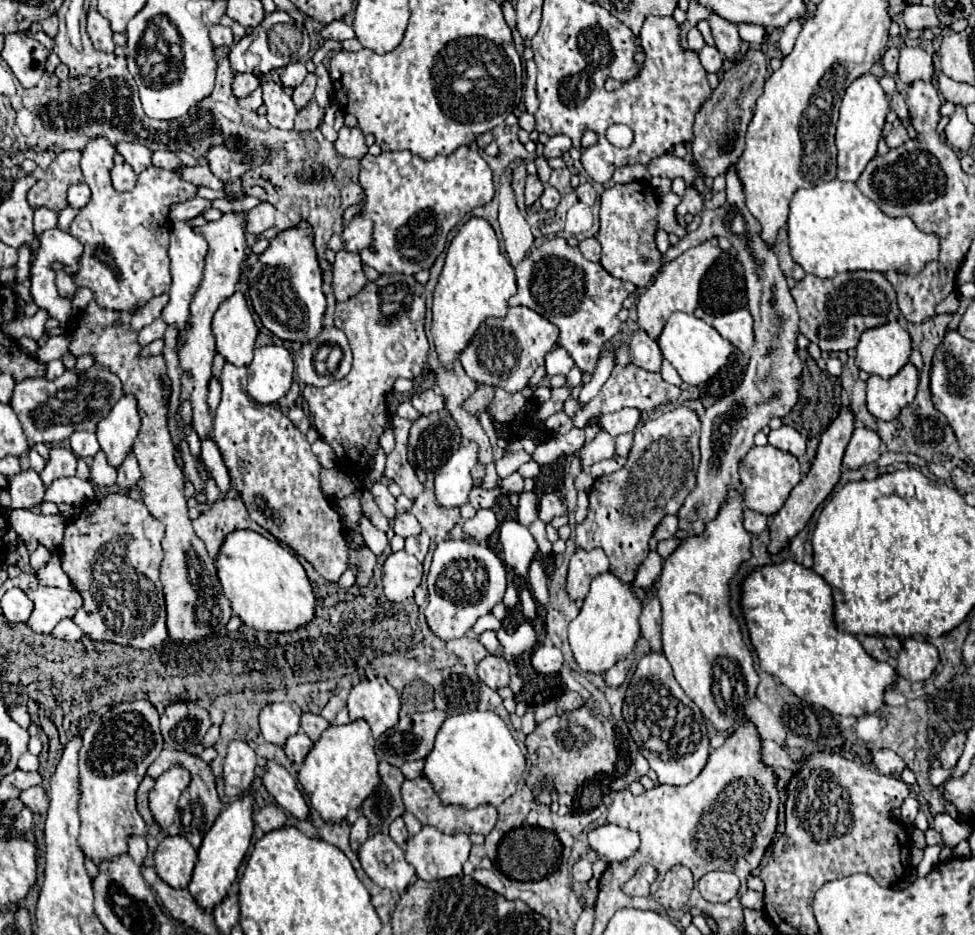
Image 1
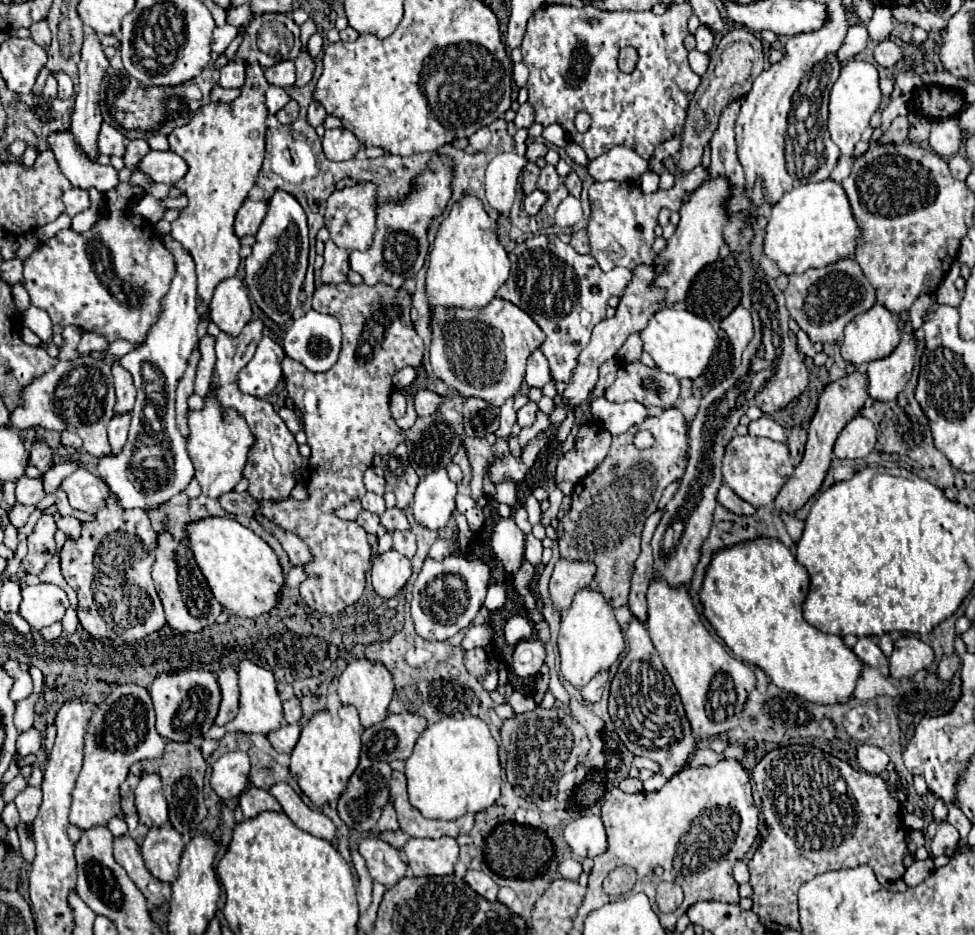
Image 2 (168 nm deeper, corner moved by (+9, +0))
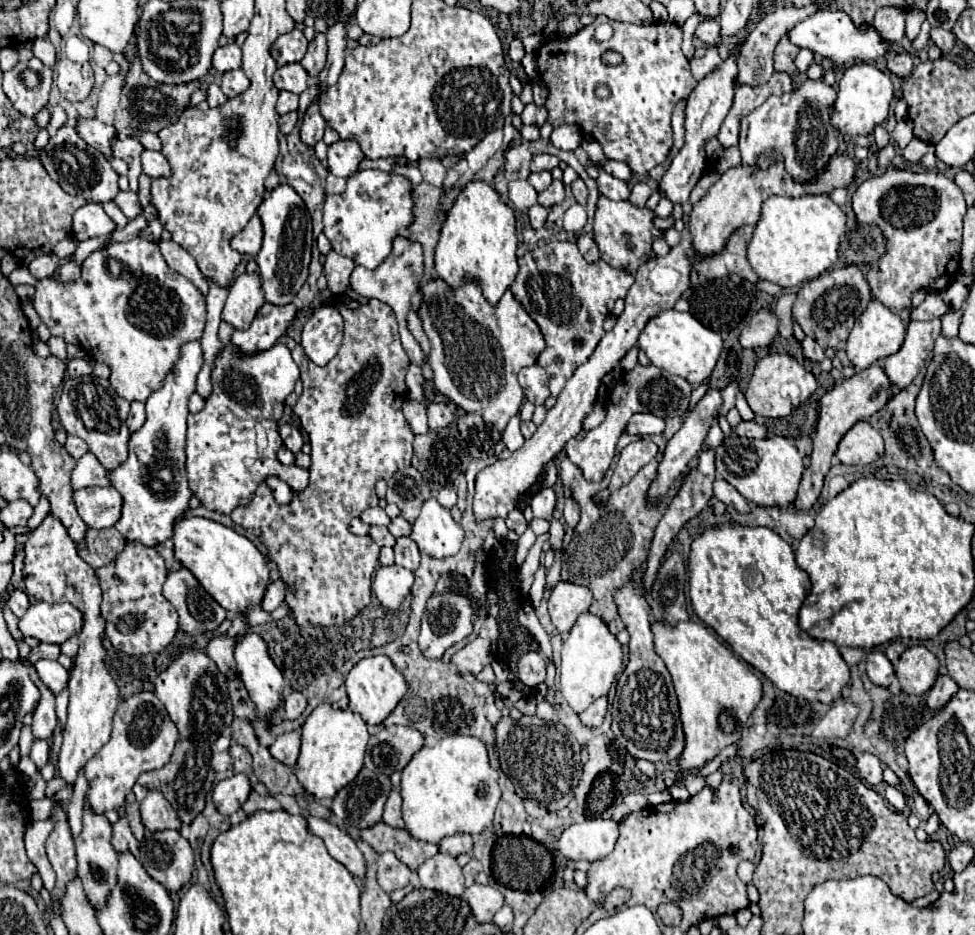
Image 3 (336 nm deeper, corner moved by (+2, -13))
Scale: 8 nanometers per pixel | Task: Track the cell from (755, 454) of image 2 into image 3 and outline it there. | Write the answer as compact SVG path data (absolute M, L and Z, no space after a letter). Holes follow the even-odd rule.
M727 437L715 451L717 477L731 483L749 503L755 505L791 505L803 473L803 457L785 437L767 441L747 437Z

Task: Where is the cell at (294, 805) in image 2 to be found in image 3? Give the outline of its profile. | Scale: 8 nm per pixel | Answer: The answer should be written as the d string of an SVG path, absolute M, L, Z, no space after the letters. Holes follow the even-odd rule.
M305 815L305 819L307 819L309 833L323 839L329 855L333 859L337 859L339 863L343 863L353 877L363 879L365 877L365 861L363 861L363 855L357 849L355 841L349 837L349 833L339 829L333 823L313 817L313 815Z

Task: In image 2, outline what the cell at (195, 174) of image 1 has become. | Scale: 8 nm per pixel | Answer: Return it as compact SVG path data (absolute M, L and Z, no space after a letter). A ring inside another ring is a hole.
M150 150L148 156L144 156L144 160L140 160L138 166L142 166L142 170L146 174L150 174L156 182L164 182L164 184L178 182L188 170L186 162L170 150L166 150L166 152Z

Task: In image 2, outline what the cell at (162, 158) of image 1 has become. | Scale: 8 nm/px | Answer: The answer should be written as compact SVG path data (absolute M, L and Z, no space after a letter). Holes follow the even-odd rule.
M140 138L138 140L128 140L126 142L126 152L124 152L124 164L126 164L126 168L134 170L138 166L140 158L144 154L148 154L148 150L150 150L150 146L146 144L146 140L140 140Z

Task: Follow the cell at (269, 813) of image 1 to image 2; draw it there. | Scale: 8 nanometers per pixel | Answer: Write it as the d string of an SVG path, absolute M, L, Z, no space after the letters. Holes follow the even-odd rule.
M250 788L244 794L240 794L240 808L244 812L246 818L252 818L264 810L272 810L272 812L280 812L280 804L276 802L276 798L262 788Z

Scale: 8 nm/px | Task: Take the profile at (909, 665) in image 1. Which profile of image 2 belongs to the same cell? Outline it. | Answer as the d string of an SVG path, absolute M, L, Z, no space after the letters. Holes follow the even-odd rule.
M902 636L894 642L894 652L890 656L890 676L892 678L914 678L920 670L934 662L934 652L916 636Z

